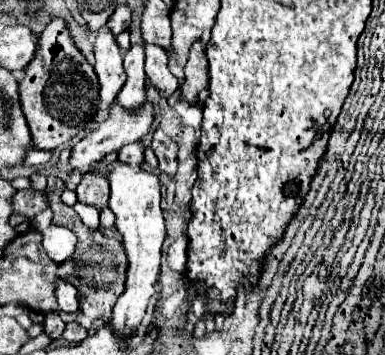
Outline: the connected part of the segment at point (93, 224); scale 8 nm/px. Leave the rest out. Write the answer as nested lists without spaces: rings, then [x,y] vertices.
[[[76,203],[74,205],[74,211],[80,215],[80,219],[84,221],[84,225],[92,231],[96,231],[100,227],[100,221],[98,221],[98,209],[92,207],[92,205],[86,205],[86,203]]]

